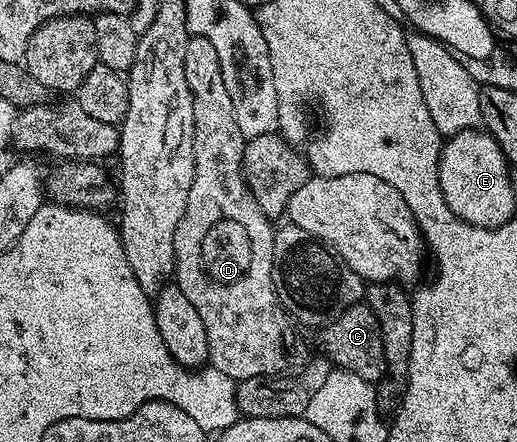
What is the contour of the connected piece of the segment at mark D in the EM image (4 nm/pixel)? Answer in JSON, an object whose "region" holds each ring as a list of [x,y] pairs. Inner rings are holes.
{"region":[[[199,35],[190,36],[188,49],[184,49],[184,77],[188,77],[194,110],[194,176],[192,189],[188,189],[188,205],[176,229],[174,242],[177,287],[192,301],[193,308],[204,323],[210,350],[209,366],[227,375],[231,381],[289,372],[299,366],[298,339],[290,328],[290,316],[274,292],[276,227],[270,224],[273,222],[258,208],[250,190],[246,188],[242,176],[246,138],[240,133],[240,125],[236,125],[232,97],[228,97],[228,85],[224,85],[224,73],[220,73],[220,57],[216,57],[212,41]]]}

